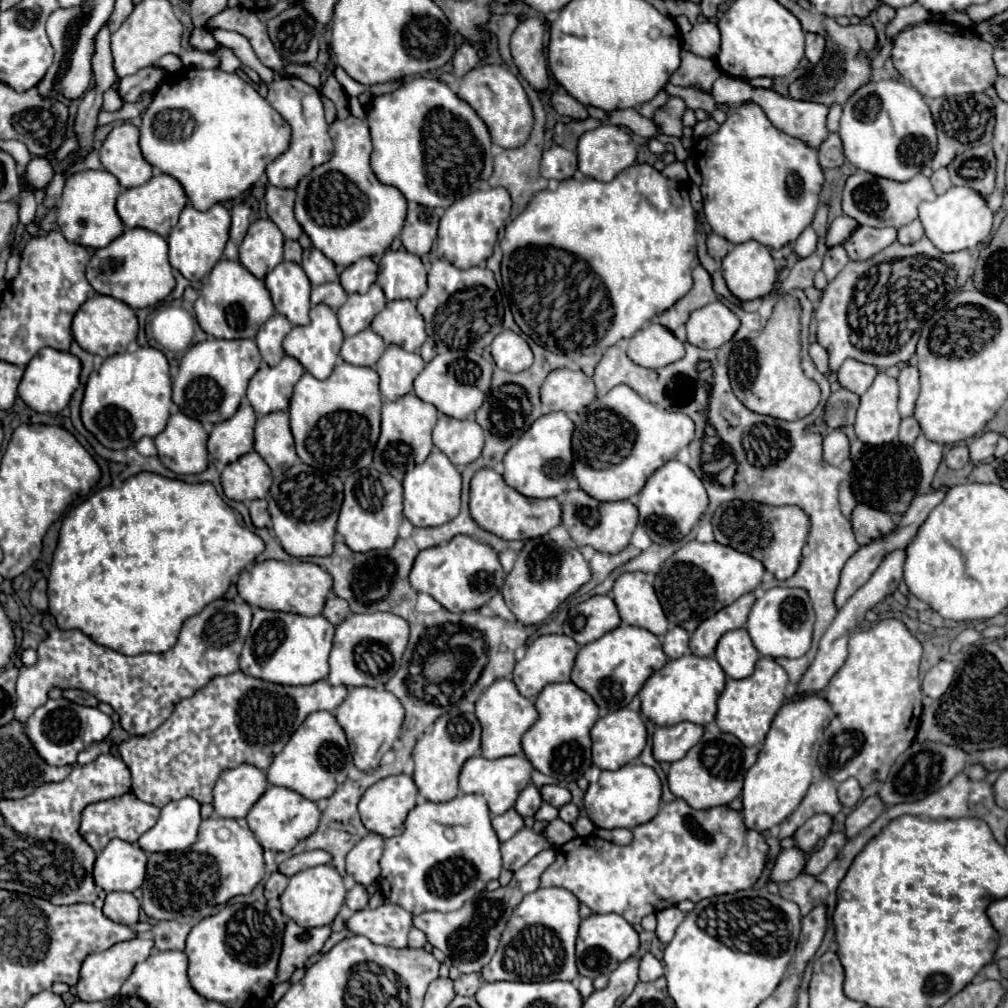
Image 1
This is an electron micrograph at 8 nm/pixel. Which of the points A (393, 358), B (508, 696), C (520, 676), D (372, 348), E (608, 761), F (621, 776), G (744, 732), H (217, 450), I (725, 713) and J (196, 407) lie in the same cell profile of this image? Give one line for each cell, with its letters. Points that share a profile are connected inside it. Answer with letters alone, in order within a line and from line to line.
A
B
C
D
E
F
G I
H
J

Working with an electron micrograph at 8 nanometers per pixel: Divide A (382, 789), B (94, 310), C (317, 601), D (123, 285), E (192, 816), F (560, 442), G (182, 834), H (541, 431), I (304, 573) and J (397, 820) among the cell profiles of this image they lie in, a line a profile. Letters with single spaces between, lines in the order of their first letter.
A J
B
C I
D
E G
F H

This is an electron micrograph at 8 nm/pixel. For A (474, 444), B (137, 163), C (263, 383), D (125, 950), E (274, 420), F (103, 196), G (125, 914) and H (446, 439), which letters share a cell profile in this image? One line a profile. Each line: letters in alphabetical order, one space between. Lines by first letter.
A H
B
C
D
E
F
G

